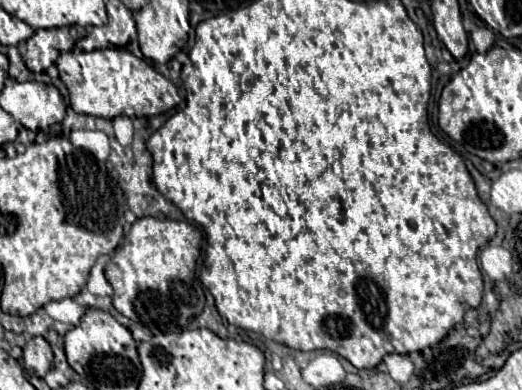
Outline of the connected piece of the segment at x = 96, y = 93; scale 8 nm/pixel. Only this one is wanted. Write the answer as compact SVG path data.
M96 49L96 51L68 51L62 53L56 59L56 67L60 71L60 79L70 91L70 105L76 113L86 113L94 117L104 117L104 119L114 119L118 115L126 117L148 117L148 115L158 115L174 109L180 103L178 91L172 81L162 77L154 67L150 67L144 59L132 55L128 49Z

